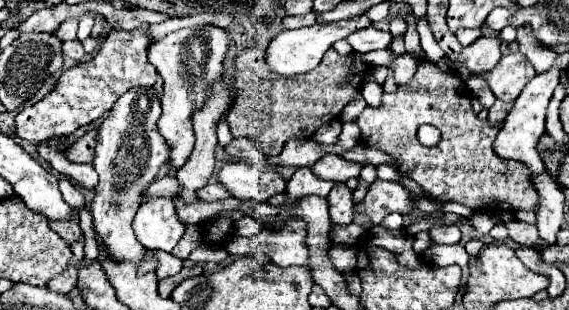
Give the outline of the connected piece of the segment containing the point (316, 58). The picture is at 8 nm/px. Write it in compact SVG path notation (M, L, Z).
M367 17L361 19L345 19L345 21L337 21L337 23L327 23L327 25L311 25L311 27L301 27L295 31L281 31L267 47L267 65L273 69L273 73L283 75L283 77L295 77L301 73L309 73L311 69L315 69L323 57L323 53L339 39L345 39L347 33L367 27L371 25L371 21Z

